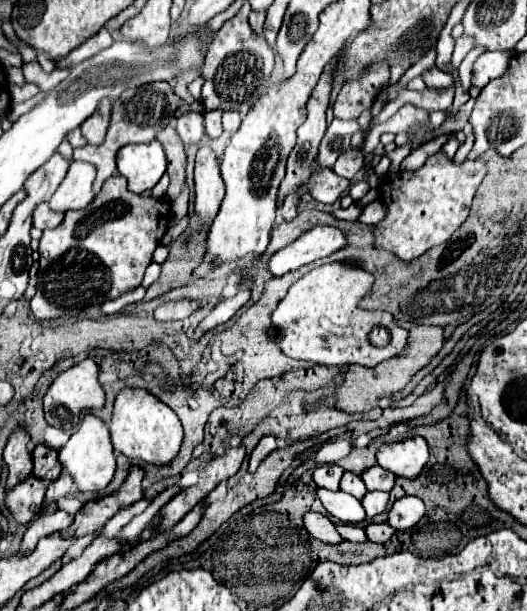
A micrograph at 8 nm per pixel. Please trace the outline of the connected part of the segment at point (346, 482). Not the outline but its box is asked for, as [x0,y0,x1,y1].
[341,472,367,500]

